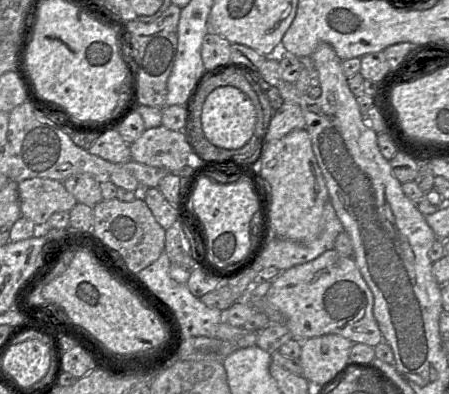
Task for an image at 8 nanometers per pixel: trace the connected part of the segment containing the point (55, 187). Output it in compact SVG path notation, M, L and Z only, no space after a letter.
M30 178L17 184L22 216L34 224L46 223L55 212L70 211L78 202L63 182L50 178Z

